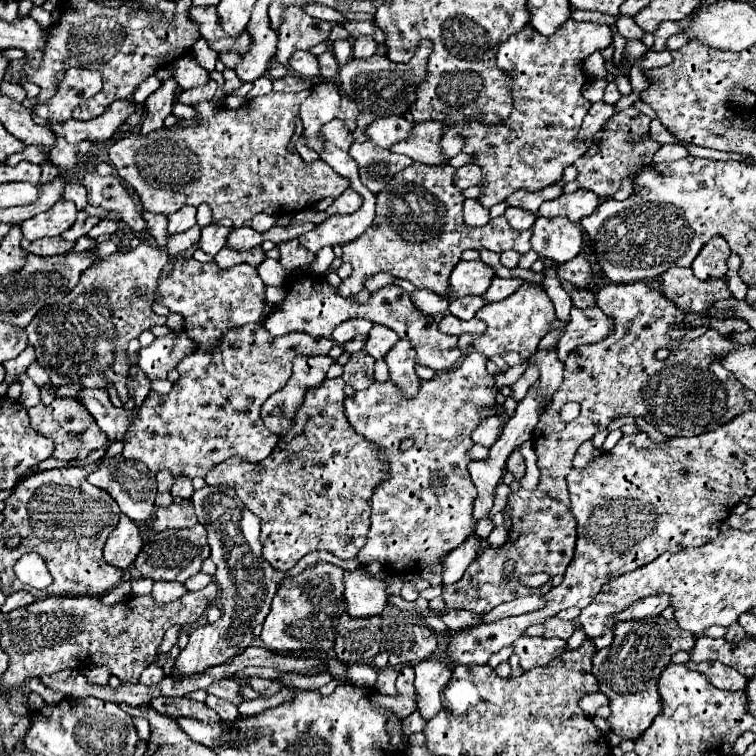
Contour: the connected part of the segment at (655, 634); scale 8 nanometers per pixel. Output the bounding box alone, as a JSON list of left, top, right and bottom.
[592,615,694,739]

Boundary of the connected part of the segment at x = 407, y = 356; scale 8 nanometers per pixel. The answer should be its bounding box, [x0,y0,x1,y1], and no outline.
[384,341,418,399]

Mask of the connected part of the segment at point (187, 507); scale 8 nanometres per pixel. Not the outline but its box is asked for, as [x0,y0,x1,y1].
[152,501,198,533]

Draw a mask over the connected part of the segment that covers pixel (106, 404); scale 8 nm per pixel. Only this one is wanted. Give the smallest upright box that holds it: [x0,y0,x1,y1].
[78,389,138,441]

